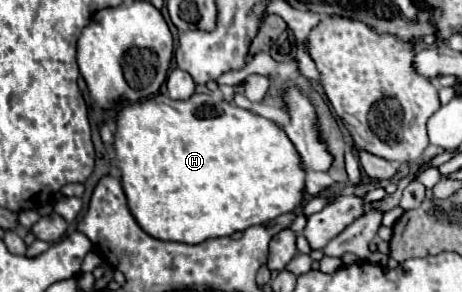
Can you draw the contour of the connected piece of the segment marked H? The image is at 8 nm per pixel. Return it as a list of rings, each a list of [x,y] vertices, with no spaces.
[[[160,93],[143,101],[128,103],[117,114],[117,130],[114,141],[115,153],[117,153],[115,159],[117,159],[119,173],[121,173],[123,191],[127,195],[127,205],[135,217],[135,221],[139,223],[139,227],[145,233],[149,233],[151,237],[161,239],[161,241],[179,241],[179,243],[187,243],[187,245],[197,245],[197,243],[203,243],[207,239],[229,237],[237,231],[245,231],[253,225],[263,225],[263,223],[267,223],[267,221],[271,221],[287,211],[293,211],[303,199],[301,189],[305,185],[305,171],[301,169],[301,159],[299,159],[293,143],[285,135],[285,131],[279,129],[273,121],[263,119],[263,117],[259,117],[247,109],[241,109],[233,103],[217,101],[217,105],[215,105],[215,99],[207,93],[193,93],[187,101],[173,101],[171,97]]]

